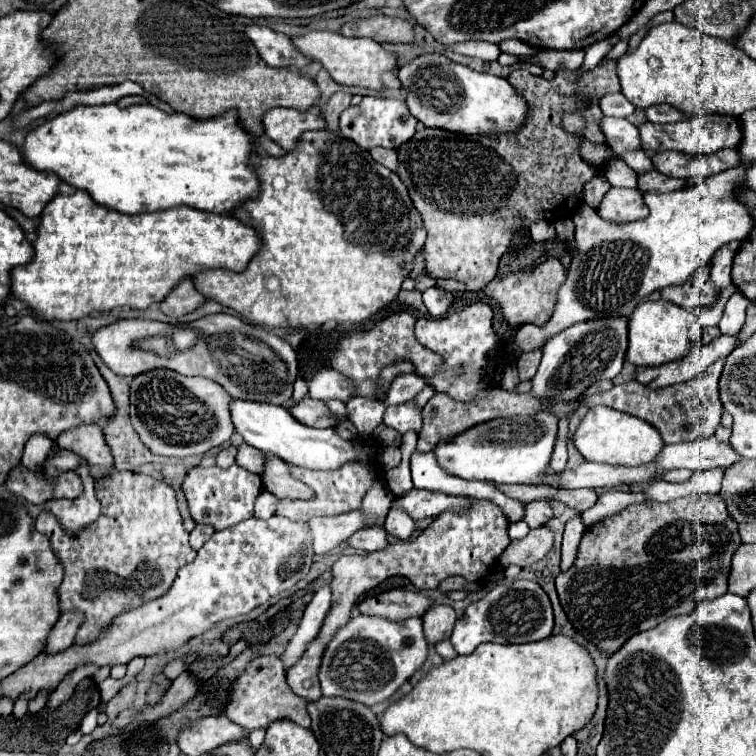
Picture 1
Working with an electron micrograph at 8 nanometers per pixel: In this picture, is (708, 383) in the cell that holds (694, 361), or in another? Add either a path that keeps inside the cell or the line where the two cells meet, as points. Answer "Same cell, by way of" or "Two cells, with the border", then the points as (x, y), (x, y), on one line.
Two cells, with the border (664, 387), (699, 377), (701, 374), (704, 374), (704, 371), (708, 370), (708, 367), (717, 363), (718, 359), (725, 358)

